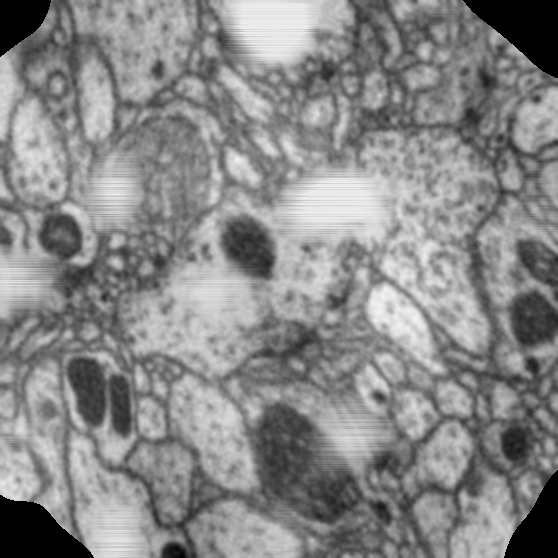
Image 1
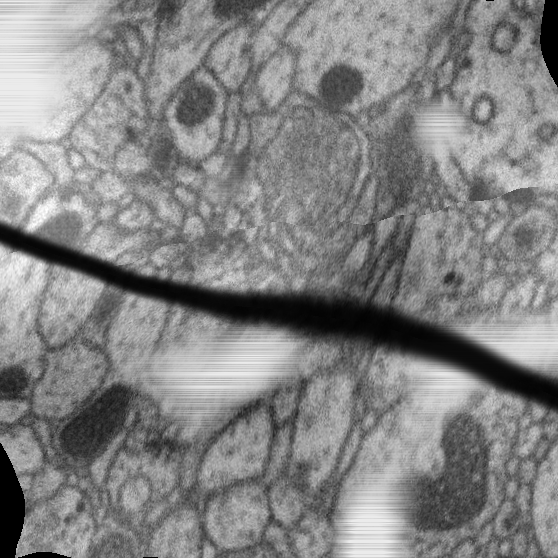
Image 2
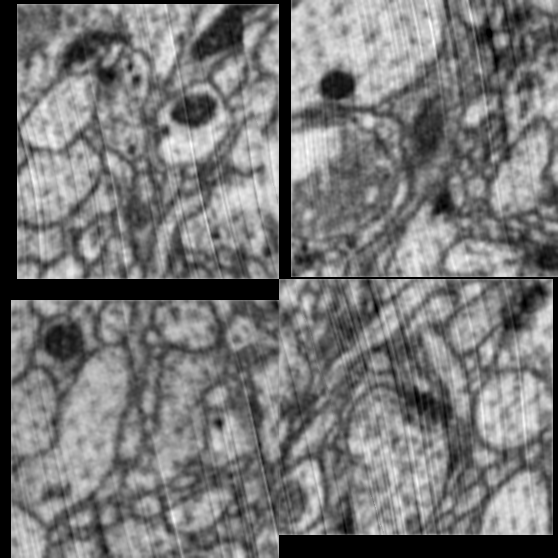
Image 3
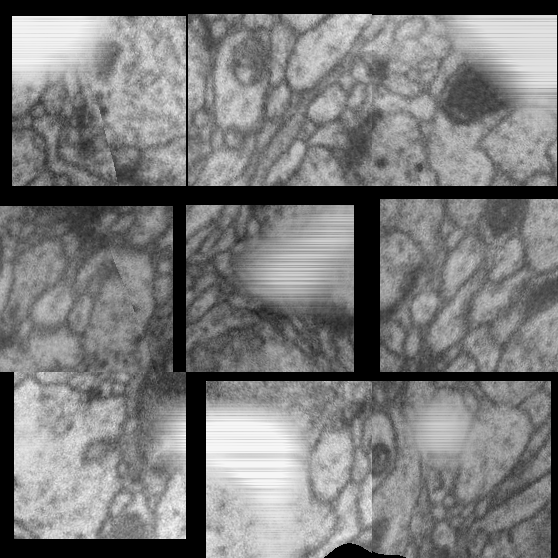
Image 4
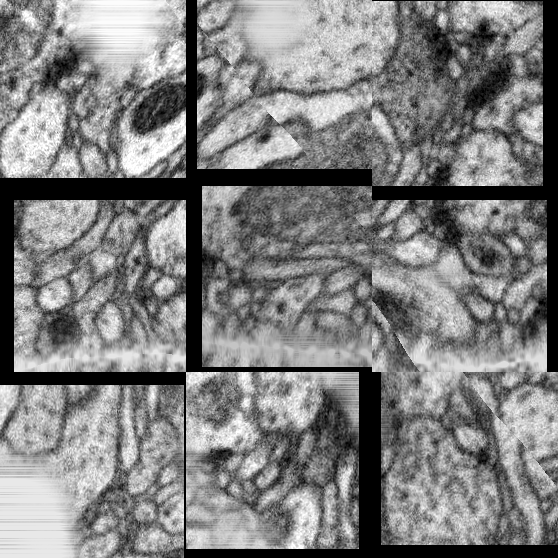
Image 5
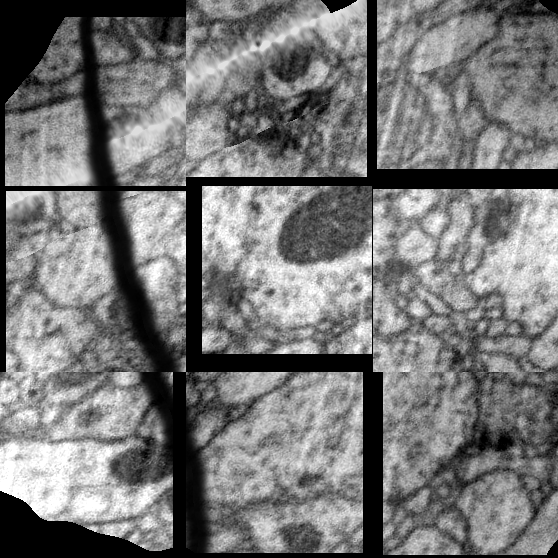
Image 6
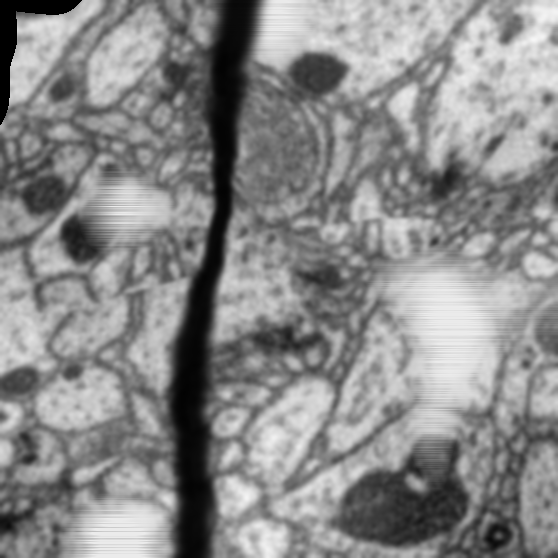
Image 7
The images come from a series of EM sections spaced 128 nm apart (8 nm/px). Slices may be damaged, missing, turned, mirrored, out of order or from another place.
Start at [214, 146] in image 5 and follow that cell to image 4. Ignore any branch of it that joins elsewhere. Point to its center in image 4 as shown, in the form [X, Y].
[329, 468]

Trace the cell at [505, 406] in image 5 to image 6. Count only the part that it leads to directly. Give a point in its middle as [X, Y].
[497, 507]

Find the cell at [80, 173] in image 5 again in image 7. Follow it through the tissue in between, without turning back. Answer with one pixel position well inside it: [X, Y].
[24, 206]

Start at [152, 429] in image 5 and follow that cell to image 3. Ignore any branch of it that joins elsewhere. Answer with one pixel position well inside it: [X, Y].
[187, 375]

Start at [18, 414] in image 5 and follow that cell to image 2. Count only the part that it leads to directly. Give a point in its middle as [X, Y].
[73, 377]

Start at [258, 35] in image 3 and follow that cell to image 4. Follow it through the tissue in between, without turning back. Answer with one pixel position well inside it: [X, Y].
[348, 526]

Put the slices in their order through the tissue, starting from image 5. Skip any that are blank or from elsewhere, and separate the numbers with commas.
5, 3, 4, 2, 7, 1, 6

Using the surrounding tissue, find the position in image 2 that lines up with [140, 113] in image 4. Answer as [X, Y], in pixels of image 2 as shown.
[438, 421]

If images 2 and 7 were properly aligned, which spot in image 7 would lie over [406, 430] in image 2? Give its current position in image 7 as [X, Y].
[378, 456]

